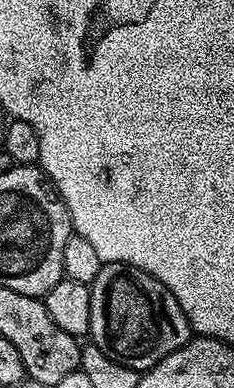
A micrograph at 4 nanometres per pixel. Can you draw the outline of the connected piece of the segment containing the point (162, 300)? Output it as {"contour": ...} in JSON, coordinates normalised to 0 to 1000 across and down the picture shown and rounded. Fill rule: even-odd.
{"contour":[[[470,675],[436,683],[380,750],[389,845],[376,869],[393,889],[457,907],[474,928],[615,959],[808,881],[808,827],[782,794],[765,794],[765,773],[628,701],[521,675]]]}

